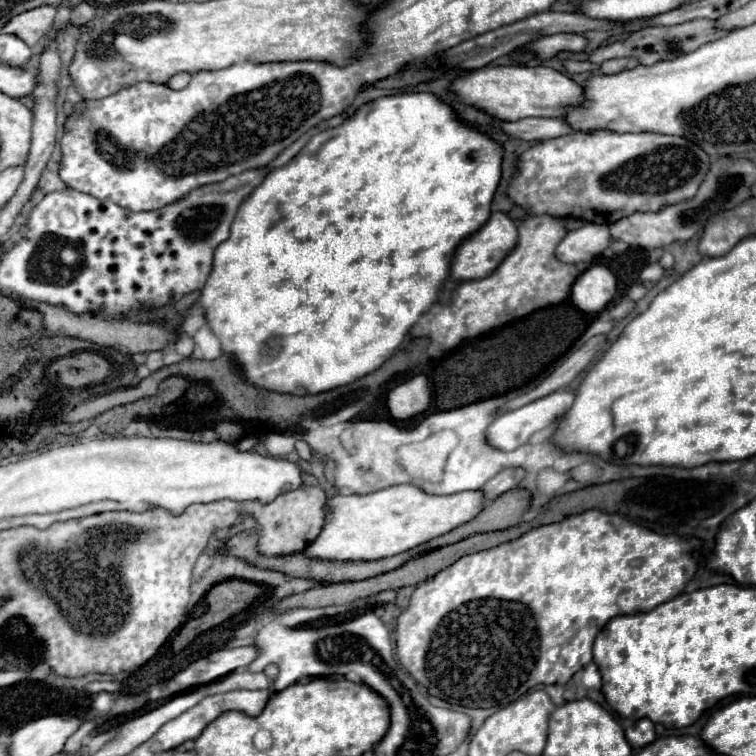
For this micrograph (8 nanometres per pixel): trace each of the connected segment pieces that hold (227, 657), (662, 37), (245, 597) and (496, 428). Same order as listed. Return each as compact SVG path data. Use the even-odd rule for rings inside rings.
M253 645L213 651L207 657L201 657L201 659L193 661L191 665L187 665L185 669L181 669L179 673L175 673L169 681L165 681L165 685L151 687L149 699L151 701L167 699L167 697L183 693L191 687L207 685L207 683L211 683L211 681L215 681L235 669L247 667L255 657L257 657L257 649Z
M695 19L695 21L687 21L687 23L681 23L681 25L673 25L673 27L645 27L645 29L629 33L621 41L613 41L609 45L603 45L603 47L597 47L597 49L589 49L587 53L589 53L589 61L597 63L597 65L607 61L607 59L615 59L615 57L635 57L643 65L653 65L653 63L663 61L663 59L675 59L679 55L691 53L697 47L701 47L703 43L719 39L725 33L727 31L719 31L715 27L713 19Z
M229 579L229 581L221 581L221 583L213 585L211 591L207 593L207 605L209 605L207 611L201 617L189 619L187 623L183 624L183 627L178 630L173 638L172 651L179 653L197 635L201 635L203 631L209 631L211 627L223 623L231 615L243 611L261 593L265 593L265 589L261 585L247 583L247 581L241 581L241 579Z
M555 391L547 397L541 397L521 409L515 409L515 411L509 411L509 413L503 413L501 417L497 417L489 427L487 427L487 443L499 451L513 451L521 445L525 445L529 441L529 437L545 427L551 427L551 423L559 417L563 417L563 413L571 407L573 403L573 391Z

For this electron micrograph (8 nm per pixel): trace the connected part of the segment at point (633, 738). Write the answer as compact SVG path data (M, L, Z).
M639 719L635 725L625 729L625 737L633 749L641 749L655 741L655 727L647 719Z

